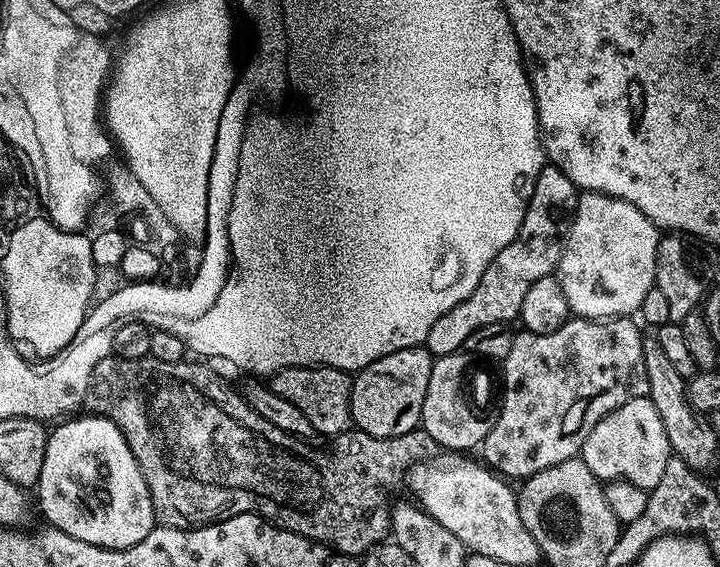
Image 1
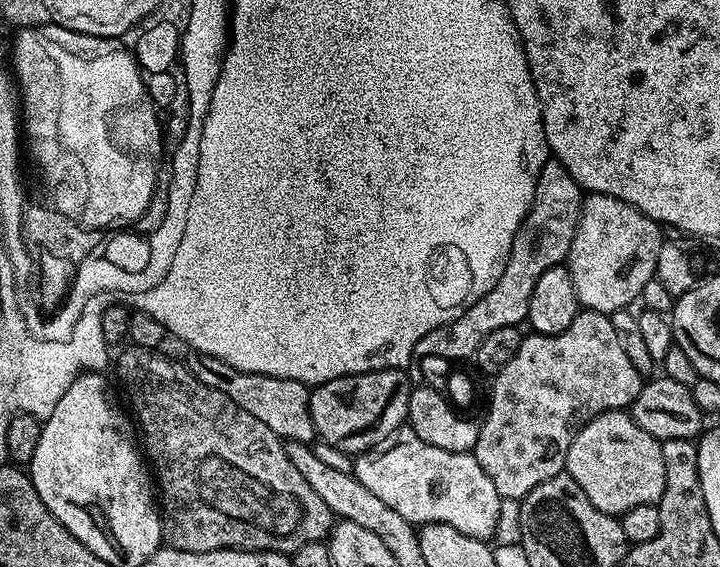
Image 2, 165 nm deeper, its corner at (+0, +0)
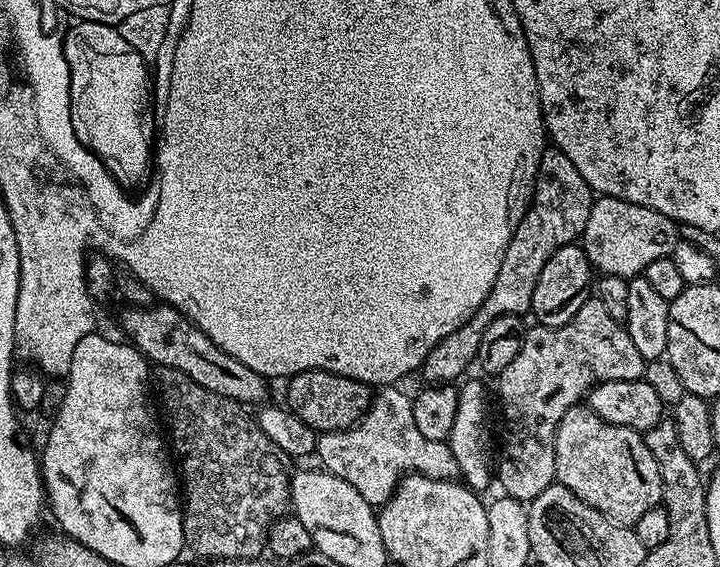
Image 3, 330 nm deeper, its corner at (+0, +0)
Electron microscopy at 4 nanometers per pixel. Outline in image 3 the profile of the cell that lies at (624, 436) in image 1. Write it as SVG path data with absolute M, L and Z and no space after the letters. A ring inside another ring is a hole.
M587 406L566 410L558 422L556 480L615 524L625 526L635 526L646 510L664 499L660 463L650 454L643 435L598 418Z

